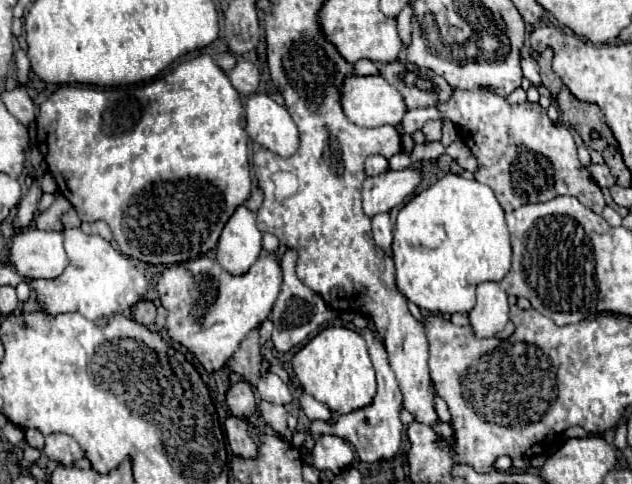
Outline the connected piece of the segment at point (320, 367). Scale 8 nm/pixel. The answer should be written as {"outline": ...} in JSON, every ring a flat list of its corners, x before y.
{"outline":[[325,328,293,356,293,372,301,388,329,406,335,416,349,414,373,402,377,384,367,344,361,334,347,328]]}

